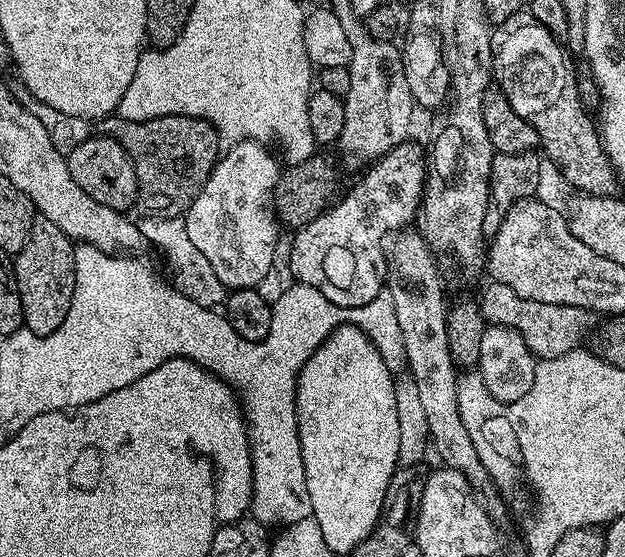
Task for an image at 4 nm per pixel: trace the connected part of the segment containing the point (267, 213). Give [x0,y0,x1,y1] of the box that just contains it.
[184,140,283,289]

